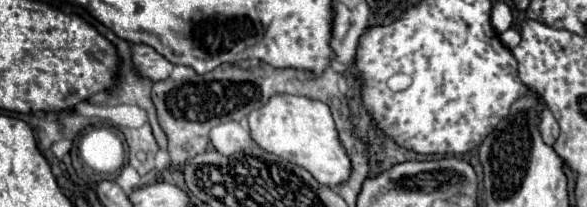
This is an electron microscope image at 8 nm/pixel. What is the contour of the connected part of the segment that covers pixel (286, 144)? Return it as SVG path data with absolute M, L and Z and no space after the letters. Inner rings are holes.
M273 95L267 105L249 115L249 127L251 137L259 147L311 171L311 175L327 187L343 185L353 171L351 159L347 157L335 129L331 111L321 101L311 101L297 95Z

